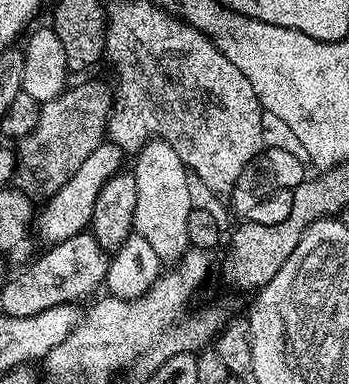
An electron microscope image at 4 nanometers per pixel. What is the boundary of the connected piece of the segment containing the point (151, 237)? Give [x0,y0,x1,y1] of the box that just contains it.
[133,139,193,262]

